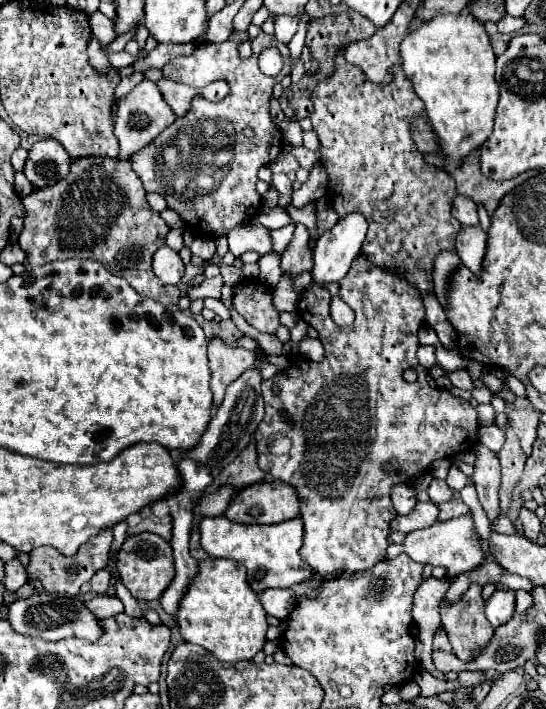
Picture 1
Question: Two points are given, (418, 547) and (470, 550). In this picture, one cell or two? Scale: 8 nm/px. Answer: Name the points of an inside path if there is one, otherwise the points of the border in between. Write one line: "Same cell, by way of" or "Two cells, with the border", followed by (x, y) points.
Same cell, by way of (444, 537)

